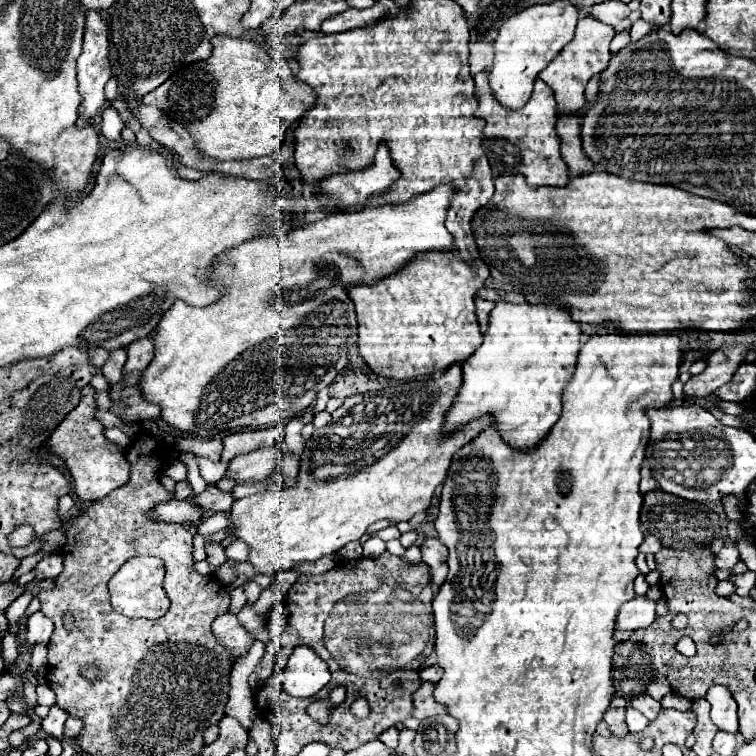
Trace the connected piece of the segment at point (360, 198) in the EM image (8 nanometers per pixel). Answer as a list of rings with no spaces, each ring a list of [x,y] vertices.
[[[380,144],[376,152],[376,160],[370,168],[360,172],[348,172],[344,176],[334,174],[326,180],[322,180],[324,194],[312,196],[316,202],[332,200],[342,206],[352,206],[366,202],[370,196],[376,196],[376,192],[384,192],[388,186],[392,186],[400,178],[400,172],[392,166],[390,154],[386,144]]]

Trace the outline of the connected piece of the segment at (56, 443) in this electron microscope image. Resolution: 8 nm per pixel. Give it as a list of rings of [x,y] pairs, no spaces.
[[[92,386],[84,388],[80,404],[62,420],[62,424],[54,430],[48,444],[52,450],[64,458],[66,466],[70,468],[70,474],[74,478],[74,492],[78,498],[94,502],[104,496],[108,496],[112,490],[124,486],[130,476],[130,464],[122,452],[118,452],[118,446],[106,440],[104,426],[96,420],[96,390]]]

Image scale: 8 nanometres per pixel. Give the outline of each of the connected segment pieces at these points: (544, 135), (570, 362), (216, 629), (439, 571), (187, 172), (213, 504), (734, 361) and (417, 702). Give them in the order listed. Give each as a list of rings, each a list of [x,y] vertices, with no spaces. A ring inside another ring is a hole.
[[[480,72],[474,76],[474,96],[478,98],[478,110],[474,112],[478,118],[486,120],[482,130],[484,154],[492,166],[494,176],[500,174],[522,174],[530,186],[566,186],[570,180],[568,166],[560,156],[560,138],[556,134],[556,100],[552,90],[542,80],[536,80],[532,98],[522,110],[508,110],[500,106],[490,88],[488,74]],[[506,140],[506,142],[500,142]]]
[[[498,302],[480,348],[462,364],[462,386],[446,414],[442,436],[490,414],[500,438],[516,450],[536,448],[562,410],[562,390],[570,382],[580,350],[580,326],[558,306]]]
[[[228,612],[226,616],[218,616],[214,620],[212,632],[220,640],[220,644],[228,648],[232,660],[238,660],[240,656],[244,656],[244,652],[248,652],[250,644],[254,642],[254,636],[244,626],[240,626],[234,614],[228,614]]]
[[[426,538],[420,546],[422,560],[430,566],[430,582],[440,586],[448,574],[448,548],[438,538]]]
[[[174,158],[174,168],[178,170],[178,176],[180,176],[180,178],[184,178],[184,180],[200,180],[200,178],[204,178],[206,174],[210,174],[210,172],[200,172],[200,170],[186,168],[186,166],[182,166],[176,158]]]
[[[208,484],[202,494],[194,496],[194,500],[198,506],[206,510],[214,510],[214,512],[228,512],[234,502],[232,492],[222,492],[216,484]]]
[[[734,344],[734,346],[724,346],[718,352],[712,352],[708,356],[706,370],[698,376],[692,376],[684,384],[684,398],[704,398],[710,396],[716,388],[732,380],[732,374],[740,366],[740,362],[746,358],[748,346],[744,344]]]
[[[422,684],[414,694],[412,694],[412,700],[414,700],[414,718],[418,720],[424,720],[424,718],[430,718],[430,716],[436,716],[436,714],[446,714],[446,708],[436,704],[434,702],[434,686],[432,684]]]

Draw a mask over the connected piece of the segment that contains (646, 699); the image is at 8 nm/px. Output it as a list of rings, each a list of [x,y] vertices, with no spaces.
[[[648,694],[634,696],[630,704],[632,704],[636,710],[640,710],[648,720],[654,720],[654,718],[658,716],[658,712],[662,710],[660,702],[658,702],[658,700],[654,700],[654,698],[652,698],[652,696],[648,696]]]

